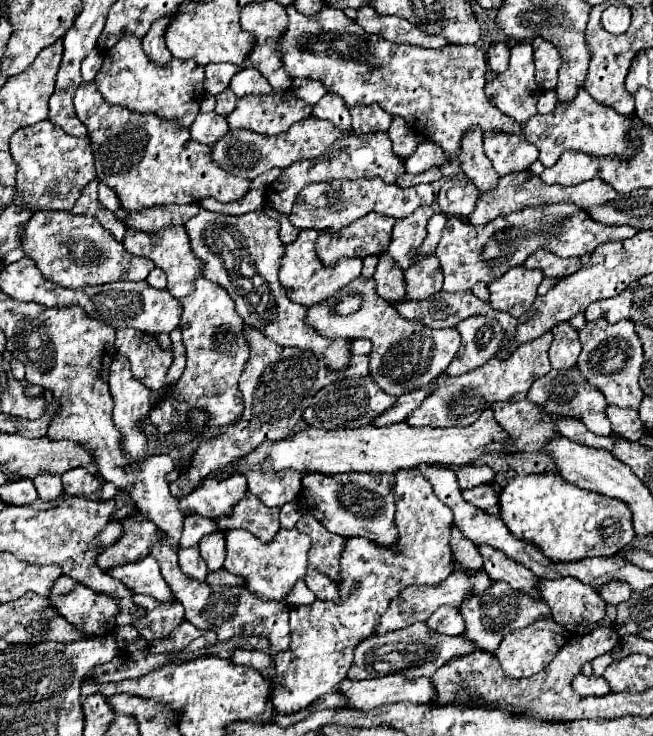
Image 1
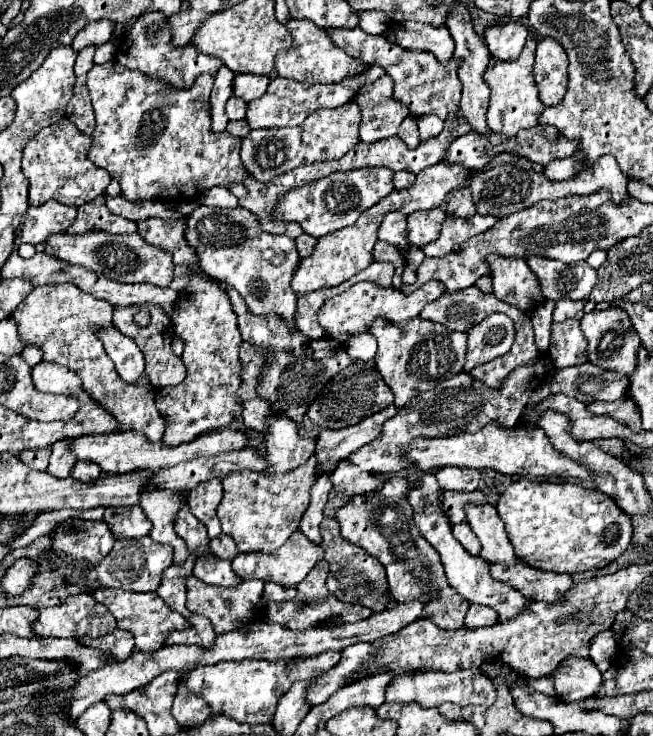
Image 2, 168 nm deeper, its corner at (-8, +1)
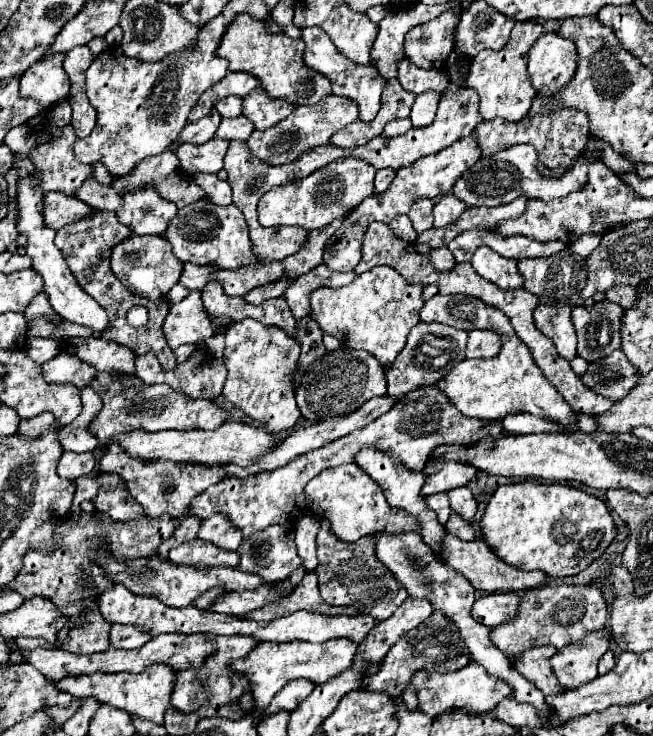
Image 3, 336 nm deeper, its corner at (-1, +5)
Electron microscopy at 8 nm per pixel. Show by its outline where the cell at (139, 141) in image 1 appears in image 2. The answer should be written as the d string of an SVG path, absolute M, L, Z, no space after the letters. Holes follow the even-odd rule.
M110 60L106 64L94 66L88 72L86 86L90 90L92 106L96 112L96 130L92 134L92 144L88 148L88 158L108 170L112 178L116 178L122 186L126 200L146 200L156 198L162 202L192 202L196 194L208 190L212 186L230 188L236 182L244 182L246 170L240 162L240 146L242 138L230 136L222 132L214 136L210 132L210 90L214 86L216 74L202 74L198 80L186 88L178 90L164 80L152 80L150 76L128 70L122 64Z

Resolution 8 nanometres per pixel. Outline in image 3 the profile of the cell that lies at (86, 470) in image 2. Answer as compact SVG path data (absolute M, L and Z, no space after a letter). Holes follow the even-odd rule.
M63 452L59 466L57 466L57 474L61 478L67 480L75 480L79 476L85 476L89 472L93 472L97 466L95 454L93 452L85 452L85 454L77 454L77 452Z

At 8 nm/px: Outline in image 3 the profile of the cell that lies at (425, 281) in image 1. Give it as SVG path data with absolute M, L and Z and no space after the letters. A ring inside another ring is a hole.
M389 266L371 268L343 288L319 288L311 296L311 320L315 320L325 334L335 336L345 346L373 354L383 366L391 364L403 350L407 334L419 322L419 310L425 302L423 286L407 284Z

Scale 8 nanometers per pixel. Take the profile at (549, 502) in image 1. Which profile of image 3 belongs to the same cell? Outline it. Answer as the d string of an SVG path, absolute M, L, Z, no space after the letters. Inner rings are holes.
M527 480L495 490L481 518L481 532L495 554L519 570L573 576L605 554L617 536L617 526L605 500L569 484L539 484Z

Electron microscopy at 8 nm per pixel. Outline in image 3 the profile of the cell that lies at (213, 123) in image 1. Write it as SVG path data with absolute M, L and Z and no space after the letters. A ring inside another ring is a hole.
M245 116L223 118L215 136L225 138L225 140L247 140L253 130L255 130L255 126Z

